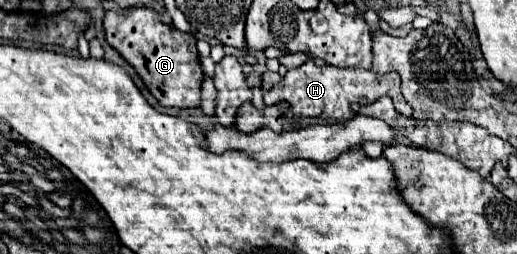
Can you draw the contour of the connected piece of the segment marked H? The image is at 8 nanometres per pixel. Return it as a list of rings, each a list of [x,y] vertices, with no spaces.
[[[307,60],[303,66],[287,70],[283,80],[265,92],[265,104],[273,106],[279,102],[289,102],[291,112],[295,116],[307,116],[307,118],[327,118],[327,120],[349,120],[351,104],[373,104],[381,96],[389,96],[395,104],[395,110],[403,116],[411,116],[411,106],[405,102],[401,94],[401,80],[397,72],[389,74],[377,74],[371,70],[357,70],[357,68],[335,68],[315,66],[313,60]]]

